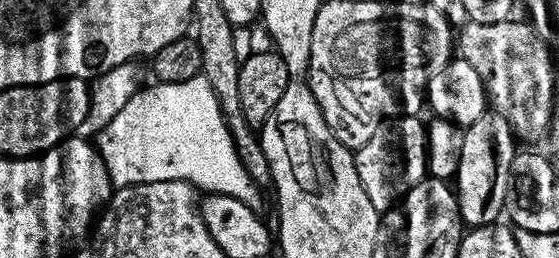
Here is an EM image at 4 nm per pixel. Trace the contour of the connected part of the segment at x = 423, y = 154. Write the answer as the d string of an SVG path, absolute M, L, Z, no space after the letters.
M397 115L374 131L374 135L361 149L355 150L356 170L358 179L362 179L362 187L366 195L370 195L370 203L381 211L387 211L393 204L399 202L404 194L424 180L428 167L428 134L425 122L416 115Z

